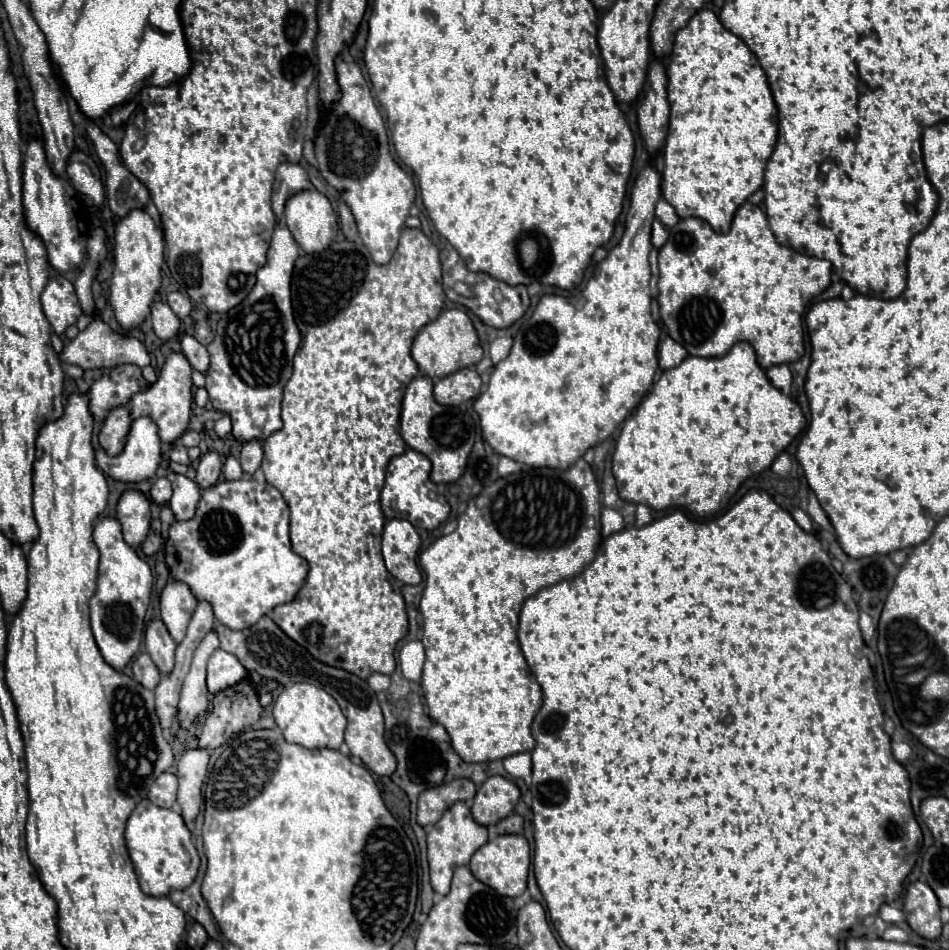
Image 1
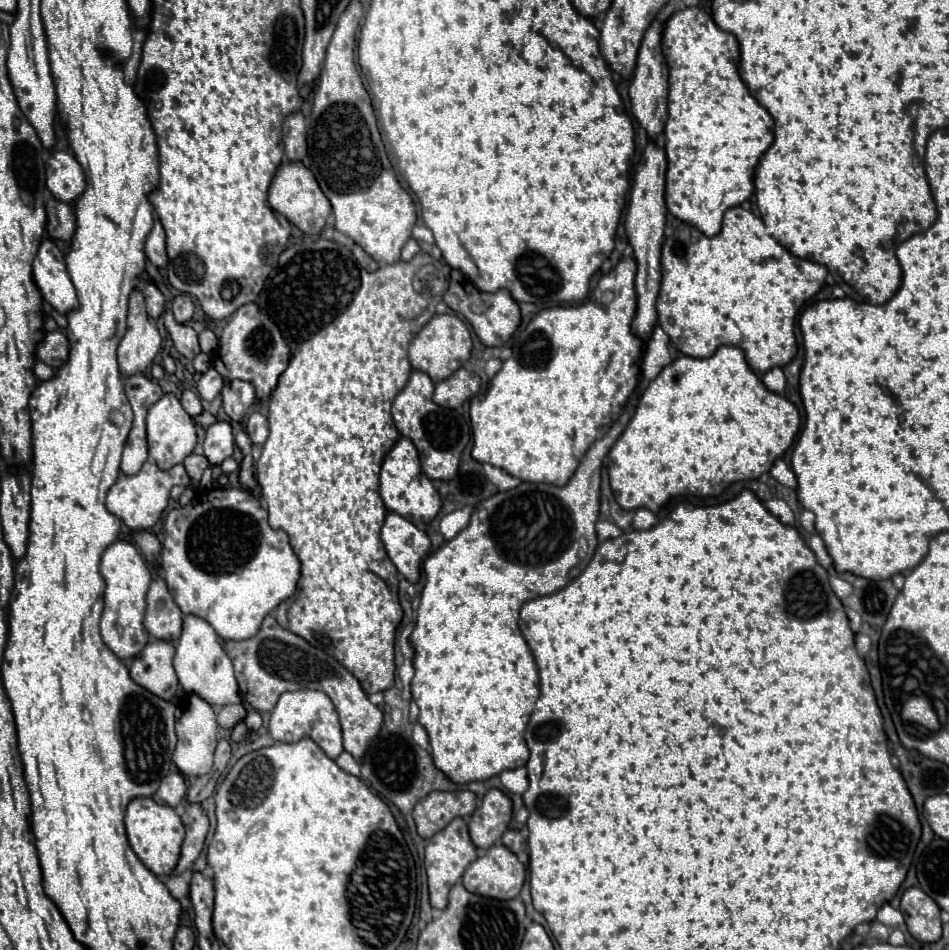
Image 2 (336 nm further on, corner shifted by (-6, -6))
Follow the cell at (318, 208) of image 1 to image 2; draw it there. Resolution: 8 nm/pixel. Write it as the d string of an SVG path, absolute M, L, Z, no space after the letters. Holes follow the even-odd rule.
M287 159L277 167L275 177L271 181L269 205L277 213L285 215L293 225L297 225L307 235L317 235L325 227L325 221L327 221L329 213L331 213L331 203L323 195L323 191L319 189L317 179L313 177L313 173L301 161L299 163L291 163Z

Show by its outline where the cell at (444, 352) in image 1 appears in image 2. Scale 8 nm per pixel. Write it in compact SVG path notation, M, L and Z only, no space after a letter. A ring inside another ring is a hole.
M433 315L431 321L417 333L409 345L409 361L415 371L423 371L433 383L453 375L471 355L471 335L467 325L457 315Z

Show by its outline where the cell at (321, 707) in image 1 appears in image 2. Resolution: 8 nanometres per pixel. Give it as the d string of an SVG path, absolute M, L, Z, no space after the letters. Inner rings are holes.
M303 689L303 691L283 693L271 713L269 733L275 741L283 741L283 743L295 743L303 737L311 737L325 751L325 755L331 759L337 759L339 753L343 751L339 715L337 715L331 699L323 691Z

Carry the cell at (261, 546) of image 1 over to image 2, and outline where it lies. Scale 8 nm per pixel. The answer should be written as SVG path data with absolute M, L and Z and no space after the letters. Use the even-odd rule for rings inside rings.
M243 489L199 491L185 507L171 509L165 517L161 567L183 615L205 619L225 641L251 639L265 615L295 593L301 575L287 535L269 527L259 499Z

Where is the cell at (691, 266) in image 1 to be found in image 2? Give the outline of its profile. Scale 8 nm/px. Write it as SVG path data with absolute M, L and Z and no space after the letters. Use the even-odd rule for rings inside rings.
M731 207L725 213L723 227L715 237L705 237L693 225L681 223L663 243L661 267L663 281L657 297L659 327L669 335L673 347L689 357L711 357L717 347L733 345L745 353L749 367L759 375L773 367L783 367L795 357L795 315L823 287L827 277L823 265L791 255L765 231L761 217L743 207Z

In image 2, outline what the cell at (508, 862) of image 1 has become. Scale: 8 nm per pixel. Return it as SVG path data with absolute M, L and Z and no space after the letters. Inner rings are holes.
M501 843L489 847L485 855L473 861L463 873L463 887L467 887L467 891L503 901L515 899L523 887L523 881L525 881L525 865L519 863L519 859Z

